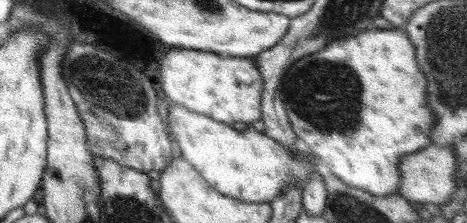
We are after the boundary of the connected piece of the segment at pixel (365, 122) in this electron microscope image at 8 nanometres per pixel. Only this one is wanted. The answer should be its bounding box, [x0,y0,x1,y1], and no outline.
[281,28,434,197]

